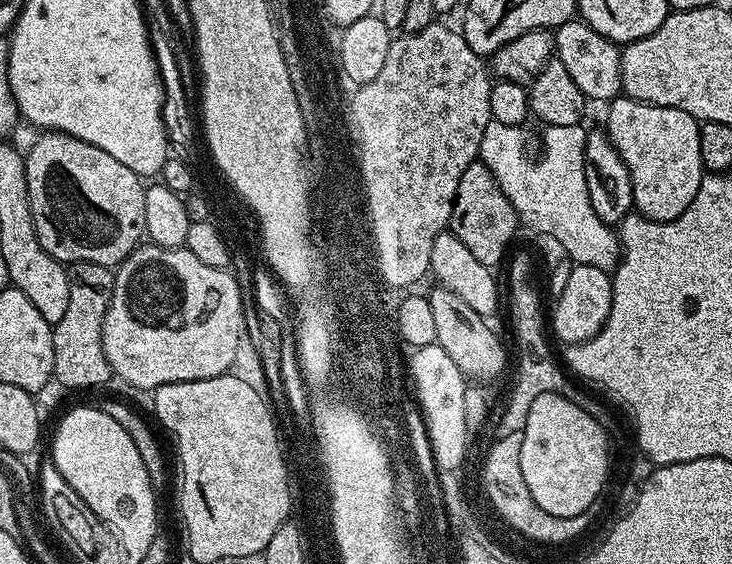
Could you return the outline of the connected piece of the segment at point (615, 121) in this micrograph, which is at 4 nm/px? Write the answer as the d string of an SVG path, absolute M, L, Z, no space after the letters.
M619 95L607 105L608 125L606 131L612 145L626 162L632 179L632 203L635 211L651 220L673 220L694 202L698 186L706 175L706 169L700 153L700 124L686 110L654 106L641 100L632 100L626 95Z

